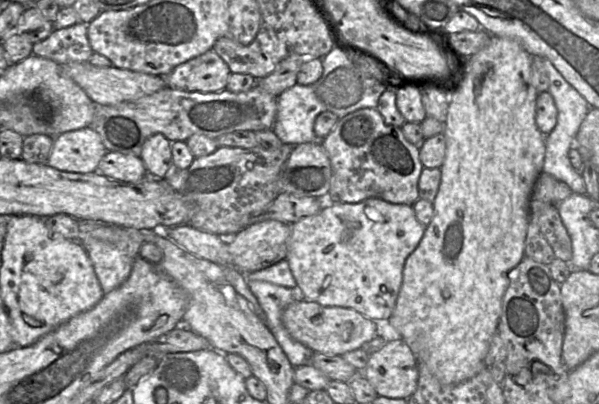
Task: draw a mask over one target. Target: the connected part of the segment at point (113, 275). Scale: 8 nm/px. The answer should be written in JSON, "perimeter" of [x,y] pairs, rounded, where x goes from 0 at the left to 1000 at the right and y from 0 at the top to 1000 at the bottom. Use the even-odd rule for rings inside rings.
{"perimeter":[[[137,572],[134,604],[155,653],[174,730],[200,710],[214,691],[224,646],[214,629]]]}

